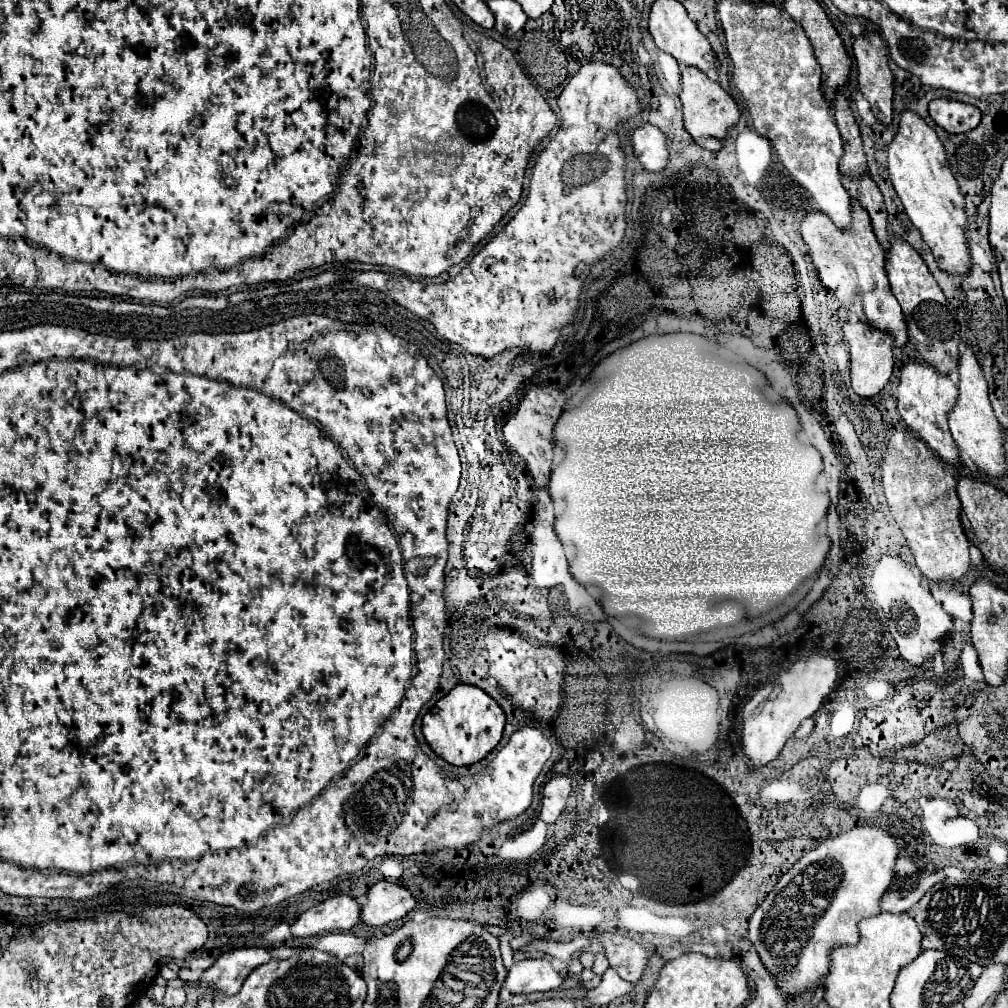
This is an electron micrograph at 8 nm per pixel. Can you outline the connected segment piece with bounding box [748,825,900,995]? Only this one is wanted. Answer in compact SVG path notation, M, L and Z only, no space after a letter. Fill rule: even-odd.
M858 825L846 833L836 835L834 839L820 841L816 849L802 855L800 861L796 861L792 869L780 877L766 899L758 905L758 909L750 917L748 939L758 951L764 965L768 965L768 969L772 969L772 975L778 977L780 987L788 995L810 989L828 971L830 949L838 945L854 945L858 941L858 921L880 913L880 897L896 875L894 867L898 851L898 839L890 831L882 827Z

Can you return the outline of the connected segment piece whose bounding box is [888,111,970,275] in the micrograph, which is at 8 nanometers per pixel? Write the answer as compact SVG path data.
M902 111L898 131L888 145L888 181L896 189L906 215L932 249L940 269L958 275L968 273L970 255L964 235L964 197L946 165L946 153L938 135L920 115L912 111Z

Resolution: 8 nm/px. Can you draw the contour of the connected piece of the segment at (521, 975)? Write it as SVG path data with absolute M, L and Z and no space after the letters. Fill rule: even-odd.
M524 959L510 967L506 987L510 993L534 993L560 989L564 975L558 973L546 959Z

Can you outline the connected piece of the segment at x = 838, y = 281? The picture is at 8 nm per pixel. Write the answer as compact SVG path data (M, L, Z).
M852 199L852 225L850 229L838 229L832 219L822 211L808 211L800 223L800 233L804 243L808 245L808 255L812 257L822 283L828 291L838 299L850 313L858 315L866 323L874 323L876 329L888 331L894 335L896 347L904 347L908 341L906 321L902 317L900 303L890 291L886 269L884 269L884 249L876 241L870 225L868 211L860 205L860 201Z

